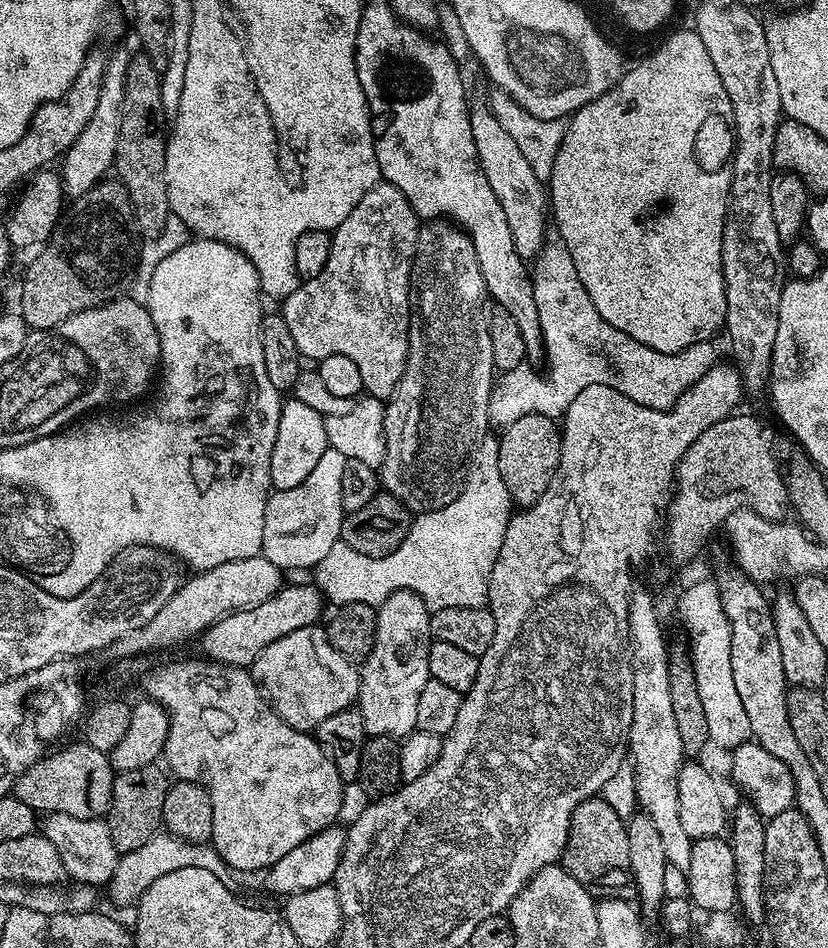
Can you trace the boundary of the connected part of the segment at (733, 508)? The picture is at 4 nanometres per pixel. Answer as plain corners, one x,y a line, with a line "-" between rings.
740,415
728,416
704,430
680,459
682,466
692,466
692,472
684,472
682,492
676,492
678,502
670,502
678,520
674,530
696,530
696,549
701,553
726,518
738,510
749,508
773,522
783,521
790,512
786,476
772,449
771,430
752,416

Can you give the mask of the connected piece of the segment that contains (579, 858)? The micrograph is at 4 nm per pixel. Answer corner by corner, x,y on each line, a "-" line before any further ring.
601,795
592,796
574,810
570,818
570,830
566,838
566,846
562,857
562,866
578,883
583,884
589,890
595,890
601,897
616,898
624,891
633,887
632,871
630,870
630,838
626,820
614,812
613,807
606,802

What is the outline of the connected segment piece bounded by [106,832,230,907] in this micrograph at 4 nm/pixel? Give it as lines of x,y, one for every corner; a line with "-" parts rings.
159,832
137,850
121,855
118,866
107,885
111,900
118,906
131,907
135,905
141,894
149,888
157,878
170,874
172,870
185,869
186,866
202,866
216,877
225,879
229,875
229,868
216,852
213,845
187,843
168,832

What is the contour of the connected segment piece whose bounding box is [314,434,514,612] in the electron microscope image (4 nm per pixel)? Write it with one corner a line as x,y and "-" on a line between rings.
495,435
485,436
474,456
468,478
464,482
462,494
450,502
450,506
442,506
433,512
419,513
413,519
410,530
404,541
394,551
385,556
367,556
358,554
343,542
330,546
330,551
322,562
314,569
314,583
324,594
329,605
339,606
362,602
379,606
390,598
392,592
410,590
422,598
422,602
432,612
450,606
466,606
467,608
483,608
488,602
488,583
494,570
494,562
498,558
498,550
502,550
502,538
506,538
508,519
512,517
514,505
506,490
506,482
502,482
502,474
498,470
499,439

